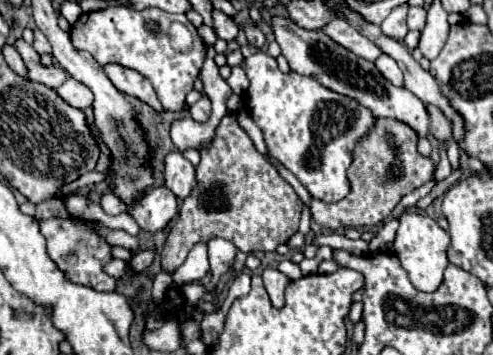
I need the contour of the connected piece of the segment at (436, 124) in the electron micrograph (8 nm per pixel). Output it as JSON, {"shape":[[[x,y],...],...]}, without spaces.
{"shape":[[[427,106],[429,114],[431,114],[431,134],[439,140],[439,142],[449,142],[453,138],[451,132],[451,124],[447,122],[447,118],[441,114],[439,108],[435,106]]]}

